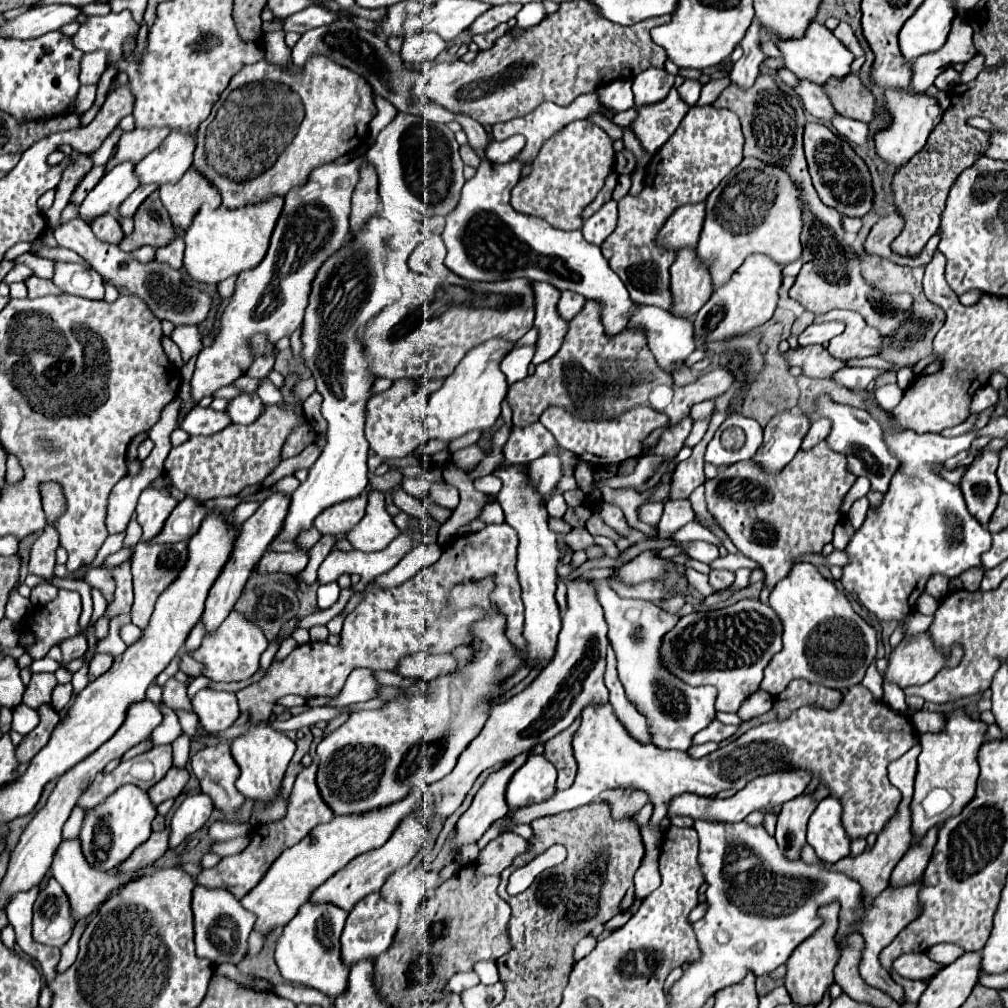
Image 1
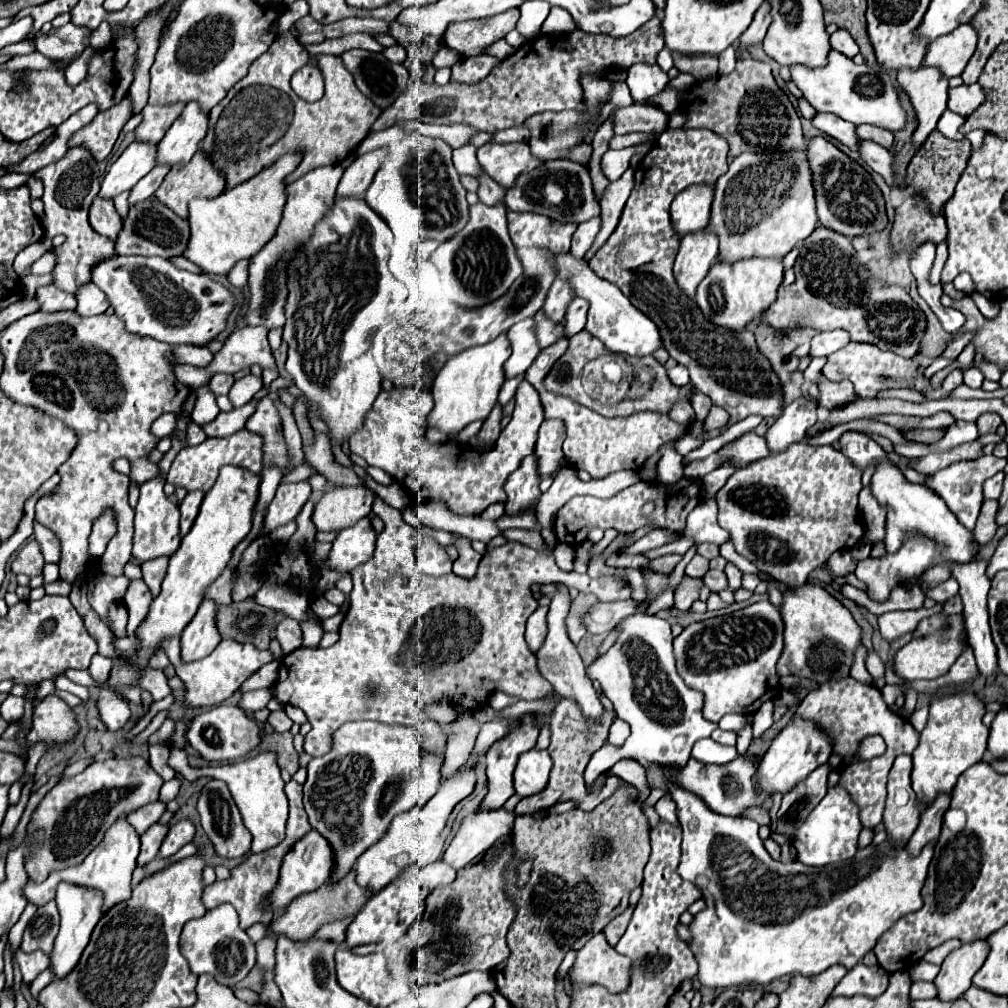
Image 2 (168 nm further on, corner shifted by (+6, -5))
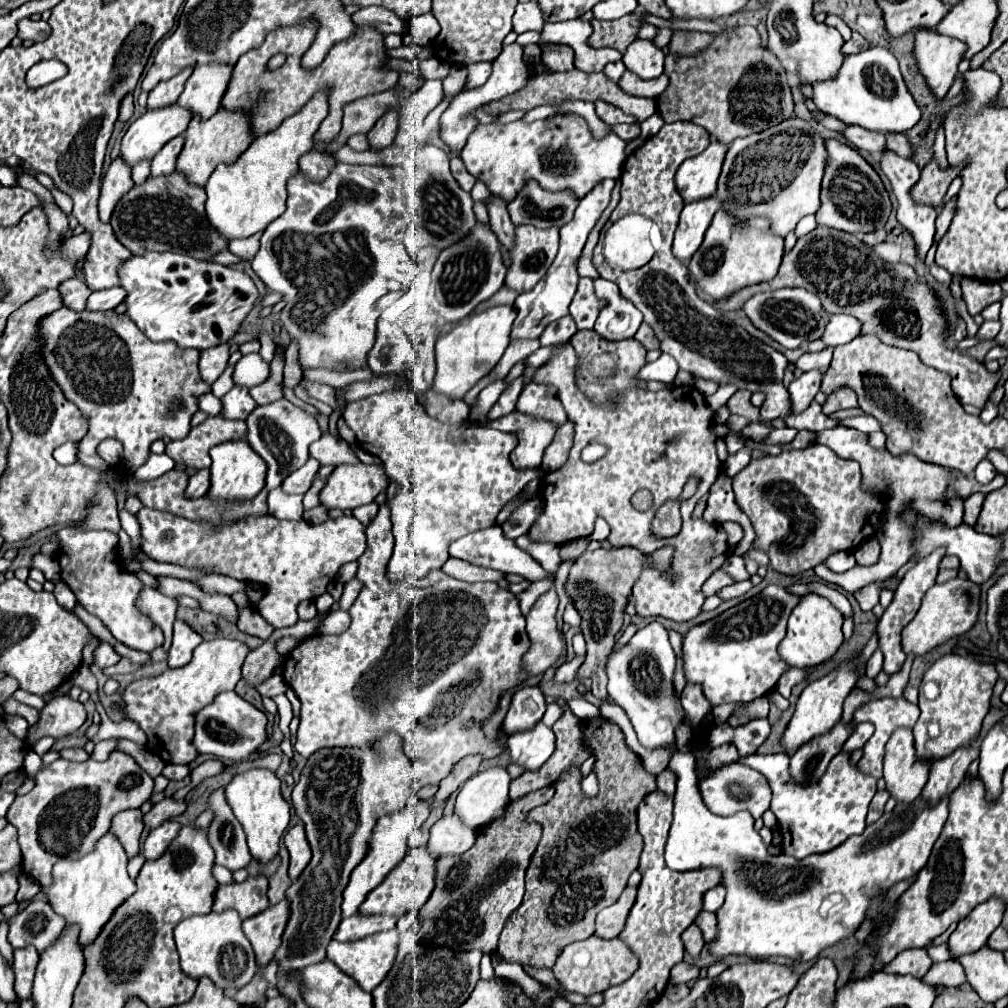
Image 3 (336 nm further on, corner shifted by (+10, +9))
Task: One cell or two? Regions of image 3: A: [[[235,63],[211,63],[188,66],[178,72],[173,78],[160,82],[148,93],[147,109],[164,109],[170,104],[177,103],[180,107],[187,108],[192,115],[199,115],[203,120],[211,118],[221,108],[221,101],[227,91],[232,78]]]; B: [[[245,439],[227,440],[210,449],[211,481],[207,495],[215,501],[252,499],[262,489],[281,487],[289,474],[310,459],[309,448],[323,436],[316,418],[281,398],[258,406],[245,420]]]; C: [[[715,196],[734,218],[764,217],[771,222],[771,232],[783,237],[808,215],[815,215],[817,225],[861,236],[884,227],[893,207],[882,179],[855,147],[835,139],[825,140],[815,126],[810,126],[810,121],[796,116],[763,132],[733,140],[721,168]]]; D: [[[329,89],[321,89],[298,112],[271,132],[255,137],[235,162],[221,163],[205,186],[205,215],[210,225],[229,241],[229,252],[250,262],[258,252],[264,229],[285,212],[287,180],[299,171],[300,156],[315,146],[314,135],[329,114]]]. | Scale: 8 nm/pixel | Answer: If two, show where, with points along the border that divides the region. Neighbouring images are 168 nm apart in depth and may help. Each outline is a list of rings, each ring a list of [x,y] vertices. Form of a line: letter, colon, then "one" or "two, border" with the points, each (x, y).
A: two, border (194, 67), (192, 73), (185, 81), (184, 87), (176, 100), (177, 102)
B: two, border (245, 438), (266, 464), (265, 488)
C: two, border (825, 140), (824, 146), (828, 159), (820, 183), (820, 205), (814, 212), (815, 214)
D: two, border (262, 232), (258, 231), (252, 235), (228, 240)

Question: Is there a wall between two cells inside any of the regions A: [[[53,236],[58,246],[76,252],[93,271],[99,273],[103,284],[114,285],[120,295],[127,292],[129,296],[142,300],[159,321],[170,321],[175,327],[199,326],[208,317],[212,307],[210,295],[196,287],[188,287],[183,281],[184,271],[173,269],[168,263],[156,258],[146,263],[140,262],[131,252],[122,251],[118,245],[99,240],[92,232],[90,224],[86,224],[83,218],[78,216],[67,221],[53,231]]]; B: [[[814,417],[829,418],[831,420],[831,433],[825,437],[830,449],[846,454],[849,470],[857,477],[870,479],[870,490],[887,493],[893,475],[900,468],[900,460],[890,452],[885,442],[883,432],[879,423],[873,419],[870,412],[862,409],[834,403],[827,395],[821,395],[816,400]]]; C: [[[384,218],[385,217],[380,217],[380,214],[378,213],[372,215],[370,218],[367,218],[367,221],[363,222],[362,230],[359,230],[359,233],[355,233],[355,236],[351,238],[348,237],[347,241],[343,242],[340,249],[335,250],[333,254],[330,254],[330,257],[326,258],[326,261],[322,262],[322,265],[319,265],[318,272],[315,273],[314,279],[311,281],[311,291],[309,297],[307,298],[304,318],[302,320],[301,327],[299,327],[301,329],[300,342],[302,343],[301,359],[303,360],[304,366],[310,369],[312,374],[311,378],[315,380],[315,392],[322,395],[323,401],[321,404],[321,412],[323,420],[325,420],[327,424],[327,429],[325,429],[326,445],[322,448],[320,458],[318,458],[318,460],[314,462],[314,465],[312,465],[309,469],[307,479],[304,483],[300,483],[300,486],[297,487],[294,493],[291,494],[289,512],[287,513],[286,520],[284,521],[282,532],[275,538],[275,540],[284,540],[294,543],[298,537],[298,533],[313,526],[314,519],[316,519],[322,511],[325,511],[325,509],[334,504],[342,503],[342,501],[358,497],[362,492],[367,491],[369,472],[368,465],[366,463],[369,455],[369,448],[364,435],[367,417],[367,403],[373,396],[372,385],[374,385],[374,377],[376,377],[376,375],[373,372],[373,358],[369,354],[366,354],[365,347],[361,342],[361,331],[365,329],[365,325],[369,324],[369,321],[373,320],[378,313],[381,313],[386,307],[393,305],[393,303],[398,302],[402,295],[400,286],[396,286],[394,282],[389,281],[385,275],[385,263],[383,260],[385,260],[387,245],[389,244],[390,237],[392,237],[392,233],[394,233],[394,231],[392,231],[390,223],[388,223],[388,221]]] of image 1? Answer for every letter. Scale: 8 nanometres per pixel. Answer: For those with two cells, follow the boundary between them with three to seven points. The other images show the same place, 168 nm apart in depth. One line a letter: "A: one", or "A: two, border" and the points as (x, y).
A: one
B: one
C: one

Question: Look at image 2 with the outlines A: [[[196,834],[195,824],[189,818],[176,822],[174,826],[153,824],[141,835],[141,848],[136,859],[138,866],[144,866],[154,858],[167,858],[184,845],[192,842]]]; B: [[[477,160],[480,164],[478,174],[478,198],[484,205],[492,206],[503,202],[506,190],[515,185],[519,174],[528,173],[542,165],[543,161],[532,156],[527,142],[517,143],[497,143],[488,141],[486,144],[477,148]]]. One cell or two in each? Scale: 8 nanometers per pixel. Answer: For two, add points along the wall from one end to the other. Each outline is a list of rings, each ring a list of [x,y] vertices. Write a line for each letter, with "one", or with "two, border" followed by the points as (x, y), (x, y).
A: two, border (169, 826), (157, 851), (158, 856)
B: two, border (480, 167), (493, 179), (506, 189)

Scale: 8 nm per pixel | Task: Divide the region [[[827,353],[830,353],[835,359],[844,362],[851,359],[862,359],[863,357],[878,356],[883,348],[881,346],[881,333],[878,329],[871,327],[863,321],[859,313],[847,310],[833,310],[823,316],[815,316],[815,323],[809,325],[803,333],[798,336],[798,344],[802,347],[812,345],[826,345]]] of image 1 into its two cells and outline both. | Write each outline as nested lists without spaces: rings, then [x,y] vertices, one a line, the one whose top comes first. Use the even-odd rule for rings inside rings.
[[[833,310],[823,316],[815,316],[815,322],[834,320],[844,322],[846,330],[830,340],[827,353],[830,353],[832,357],[846,362],[851,359],[862,359],[881,354],[883,350],[881,333],[863,321],[859,313]]]
[[[834,320],[831,322],[815,322],[798,336],[798,344],[802,347],[812,345],[826,345],[837,335],[846,330],[844,322]]]

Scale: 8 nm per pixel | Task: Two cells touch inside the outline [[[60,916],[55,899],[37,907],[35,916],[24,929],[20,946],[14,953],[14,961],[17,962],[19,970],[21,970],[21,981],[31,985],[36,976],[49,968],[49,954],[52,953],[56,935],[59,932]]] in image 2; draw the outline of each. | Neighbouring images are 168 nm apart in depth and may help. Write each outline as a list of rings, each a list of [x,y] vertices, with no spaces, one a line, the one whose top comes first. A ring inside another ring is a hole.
[[[55,899],[37,907],[35,916],[24,929],[19,948],[27,953],[42,950],[49,955],[59,932],[59,922],[60,916]]]
[[[18,947],[14,953],[14,961],[21,970],[21,981],[28,985],[31,985],[40,972],[49,968],[49,955],[42,950],[27,953]]]

